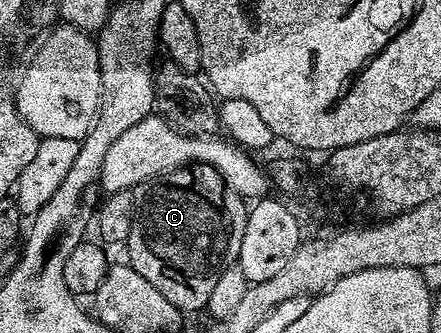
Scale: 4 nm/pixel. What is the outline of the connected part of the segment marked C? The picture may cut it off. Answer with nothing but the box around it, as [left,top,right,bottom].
[125,163,249,314]

